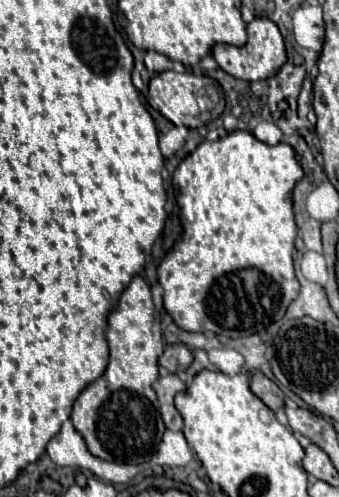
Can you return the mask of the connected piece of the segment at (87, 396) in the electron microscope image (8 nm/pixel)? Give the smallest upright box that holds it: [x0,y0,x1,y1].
[72,276,166,464]

